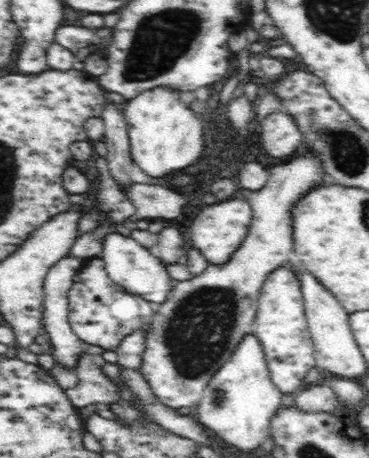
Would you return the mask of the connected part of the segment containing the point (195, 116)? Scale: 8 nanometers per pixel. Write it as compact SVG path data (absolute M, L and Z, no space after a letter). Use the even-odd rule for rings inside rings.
M153 87L139 94L139 99L130 99L122 107L129 125L131 158L151 177L165 177L169 171L181 172L195 163L204 150L204 124L199 113L193 112L188 103L194 95L181 99L178 91L170 87Z

